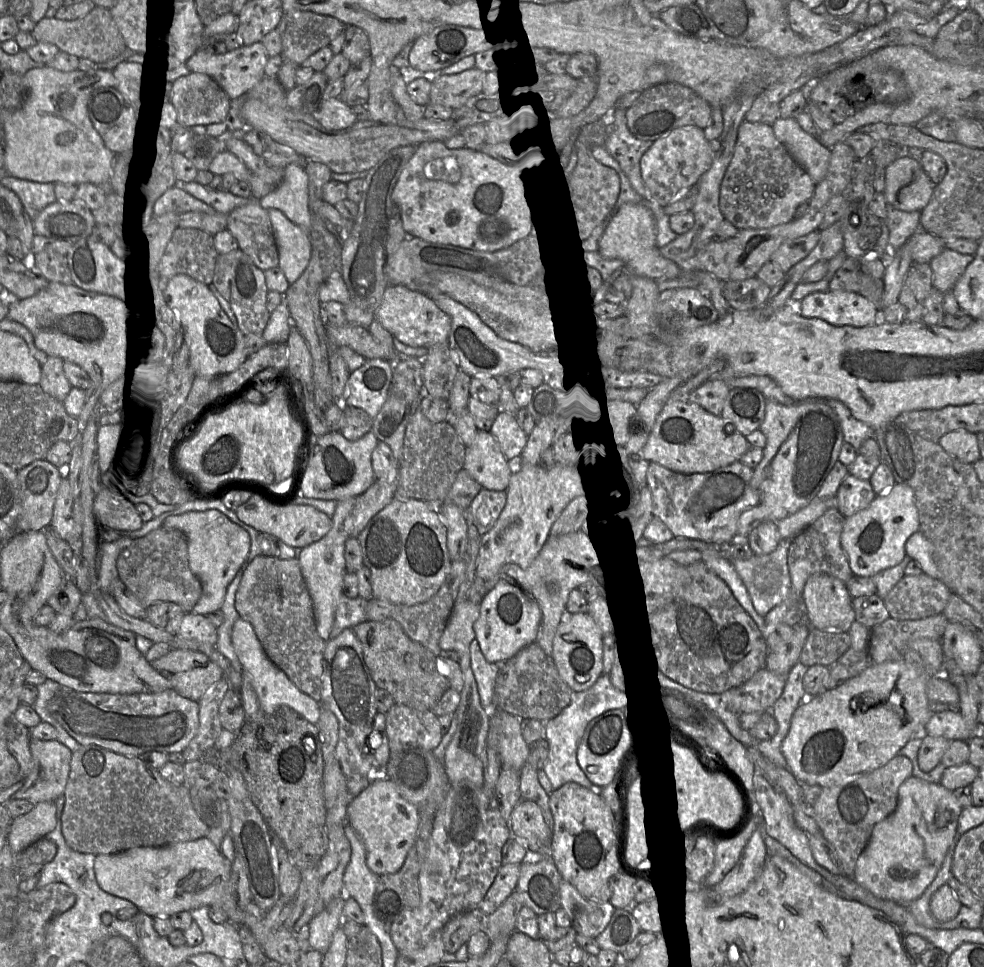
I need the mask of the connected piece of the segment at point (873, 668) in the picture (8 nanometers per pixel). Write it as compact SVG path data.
M904 659L872 663L833 689L807 695L794 712L790 729L781 745L788 769L801 783L827 787L882 767L898 755L910 739L925 732L925 726L933 715L926 692L929 676Z

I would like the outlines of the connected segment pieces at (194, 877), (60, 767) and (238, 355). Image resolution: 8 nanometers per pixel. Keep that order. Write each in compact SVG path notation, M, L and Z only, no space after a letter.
M207 838L176 842L165 846L141 846L114 854L98 854L94 871L100 887L114 896L126 899L137 906L140 912L151 917L171 917L171 915L190 911L200 906L219 906L232 893L230 882L232 862Z
M30 737L33 759L31 772L23 786L10 799L25 799L33 804L55 801L65 791L73 751L55 740Z
M177 274L169 280L166 290L169 306L180 318L183 342L189 347L195 376L214 378L235 371L245 362L249 356L245 335L223 310L210 286L188 275Z

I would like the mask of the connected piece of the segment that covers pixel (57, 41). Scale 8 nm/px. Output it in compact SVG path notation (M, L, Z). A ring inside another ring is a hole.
M93 8L86 16L72 20L59 20L54 17L41 19L30 33L36 42L55 45L60 52L93 61L95 64L105 63L128 48L120 34L110 9Z

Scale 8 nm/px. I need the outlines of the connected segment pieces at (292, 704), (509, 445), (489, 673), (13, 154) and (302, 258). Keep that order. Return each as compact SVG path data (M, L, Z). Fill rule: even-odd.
M242 618L237 619L233 624L231 641L242 671L250 676L251 685L263 713L273 714L279 707L287 706L310 723L318 722L322 709L320 702L299 690L288 676L269 659L251 623Z
M500 411L493 422L490 433L495 437L509 461L516 462L520 458L528 435L519 426L515 415Z
M475 639L471 642L469 650L470 667L477 684L481 705L490 711L492 708L497 708L494 685L500 665L486 661Z
M37 66L23 75L26 95L21 107L4 119L5 133L4 169L7 174L19 179L41 183L66 183L80 185L90 183L106 186L113 174L115 154L108 150L95 130L87 113L90 94L103 87L115 87L116 79L110 70L95 67L91 70L61 72L49 66Z
M268 209L279 255L278 267L293 284L307 268L312 245L307 230L289 220L276 209Z

